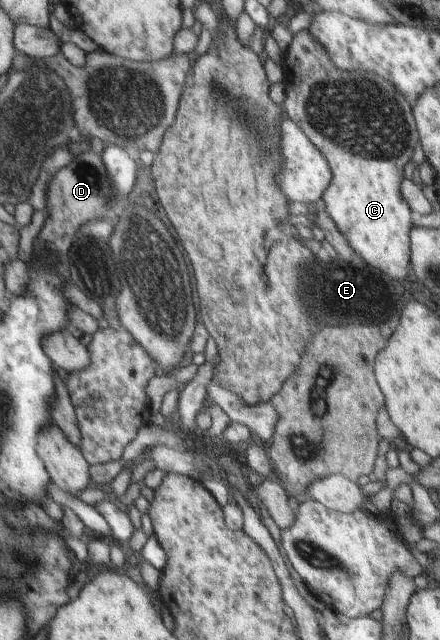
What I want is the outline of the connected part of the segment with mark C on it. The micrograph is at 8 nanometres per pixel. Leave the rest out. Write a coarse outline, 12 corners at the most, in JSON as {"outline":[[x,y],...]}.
{"outline":[[306,31],[283,53],[287,118],[331,178],[348,247],[406,279],[406,99],[340,71]]}

